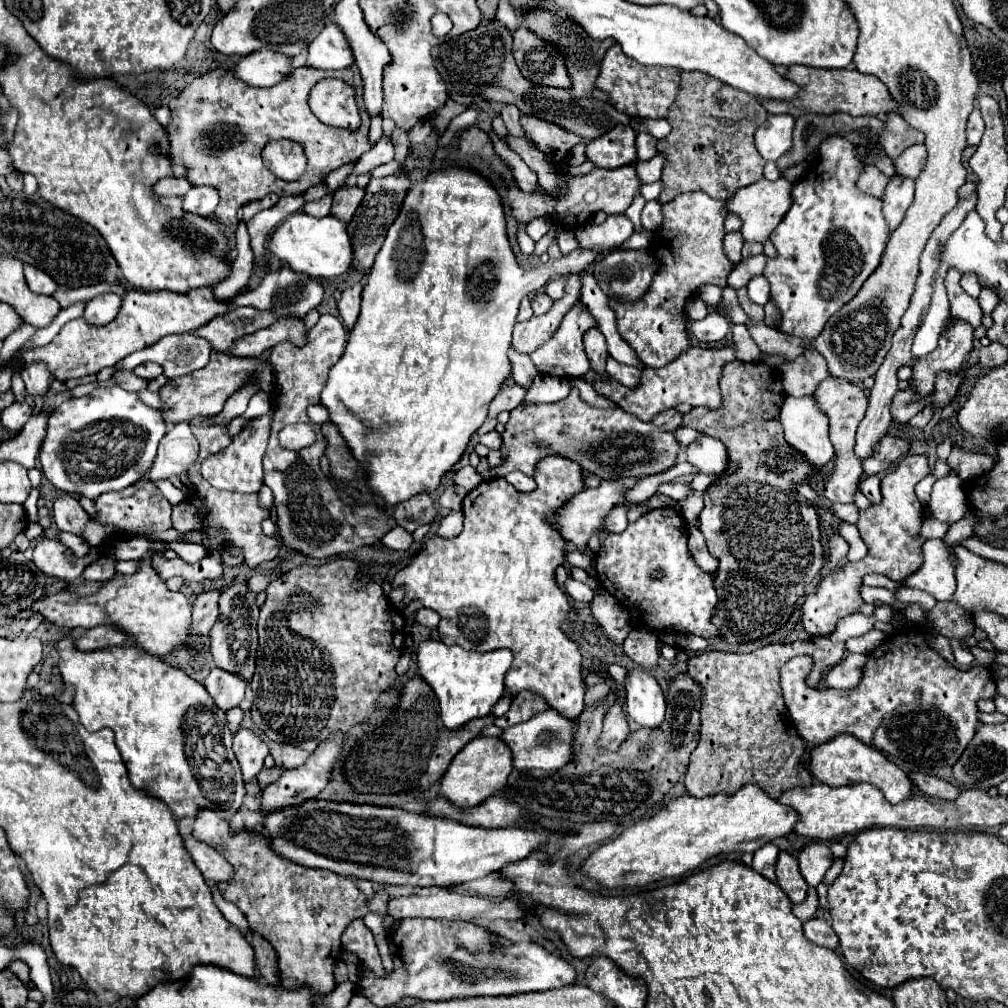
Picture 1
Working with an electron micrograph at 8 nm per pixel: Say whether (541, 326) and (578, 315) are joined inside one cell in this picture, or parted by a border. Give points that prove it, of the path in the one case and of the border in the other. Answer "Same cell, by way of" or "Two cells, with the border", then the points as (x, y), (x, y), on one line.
Two cells, with the border (530, 356), (536, 349), (539, 349), (554, 336), (564, 315), (580, 300)

